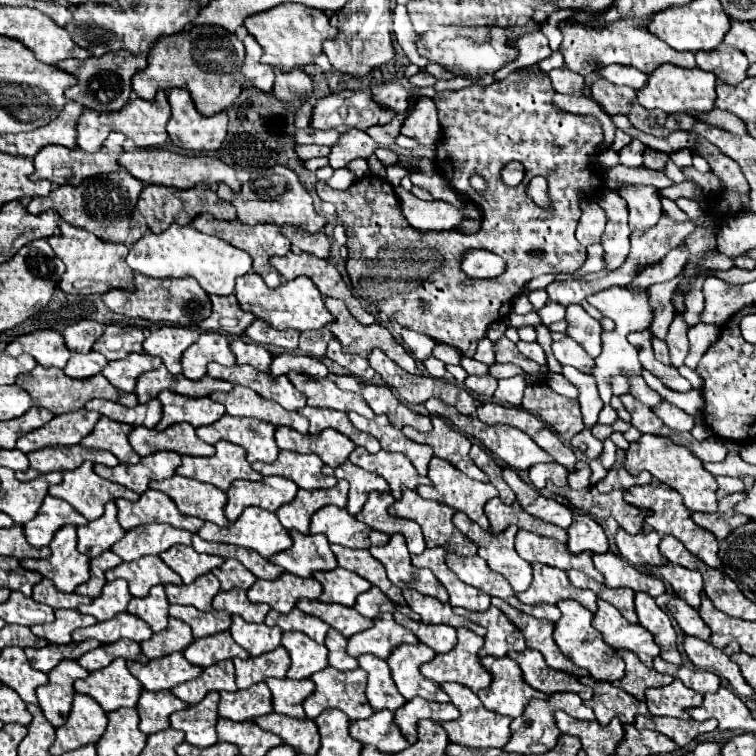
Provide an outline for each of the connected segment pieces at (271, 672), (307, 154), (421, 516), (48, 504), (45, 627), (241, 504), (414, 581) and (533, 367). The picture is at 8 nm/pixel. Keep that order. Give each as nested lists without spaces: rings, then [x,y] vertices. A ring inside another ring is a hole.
[[[276,648],[274,652],[262,654],[258,658],[248,658],[248,660],[240,660],[234,658],[234,666],[236,666],[236,684],[238,688],[246,690],[252,684],[264,682],[264,678],[286,678],[286,672],[290,668],[290,656],[286,652],[286,648]]]
[[[315,144],[296,145],[295,151],[296,156],[298,156],[300,160],[310,160],[310,158],[328,157],[330,154],[330,147]]]
[[[404,488],[402,498],[390,506],[390,514],[414,520],[422,526],[428,548],[442,546],[448,552],[458,552],[458,556],[474,556],[478,548],[462,532],[456,532],[456,526],[452,524],[454,512],[454,508],[434,500],[424,500],[408,488]]]
[[[46,496],[36,518],[24,524],[24,534],[32,546],[42,548],[52,542],[54,532],[60,530],[62,526],[66,526],[66,524],[80,526],[86,522],[88,520],[80,512],[76,512],[68,502]]]
[[[56,610],[56,620],[52,624],[36,624],[32,626],[32,632],[38,638],[46,638],[52,644],[68,644],[72,642],[72,632],[76,628],[92,626],[98,620],[92,616],[80,614],[78,610]]]
[[[266,476],[260,482],[236,480],[226,492],[228,494],[226,516],[232,522],[236,522],[242,510],[248,506],[260,506],[264,510],[276,512],[280,506],[292,502],[296,492],[298,486],[282,476]]]
[[[394,534],[386,546],[372,548],[370,554],[384,564],[390,582],[398,588],[414,588],[420,594],[432,596],[440,602],[448,602],[446,588],[436,580],[436,576],[430,570],[412,566],[410,552],[402,534]]]
[[[502,336],[502,338],[496,342],[496,362],[512,362],[512,364],[520,366],[522,370],[526,370],[526,372],[530,372],[530,374],[540,374],[540,376],[544,376],[544,374],[548,372],[548,368],[542,368],[540,364],[526,360],[526,358],[518,352],[516,344],[510,342],[506,336]]]

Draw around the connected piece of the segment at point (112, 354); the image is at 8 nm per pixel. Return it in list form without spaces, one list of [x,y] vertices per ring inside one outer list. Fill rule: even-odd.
[[[116,324],[104,326],[102,338],[94,344],[94,350],[104,354],[108,360],[120,360],[126,358],[132,352],[142,354],[142,342],[144,334],[138,328],[120,328]]]

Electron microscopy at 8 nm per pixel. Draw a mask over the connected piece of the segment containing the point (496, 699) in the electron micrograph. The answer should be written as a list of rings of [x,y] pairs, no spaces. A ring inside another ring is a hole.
[[[484,656],[482,666],[490,670],[492,674],[492,684],[486,689],[480,690],[477,695],[482,700],[482,704],[488,710],[494,710],[504,716],[520,716],[528,704],[530,698],[546,698],[542,692],[534,690],[528,686],[522,678],[520,666],[510,660],[508,656],[504,658],[494,658],[494,656]]]

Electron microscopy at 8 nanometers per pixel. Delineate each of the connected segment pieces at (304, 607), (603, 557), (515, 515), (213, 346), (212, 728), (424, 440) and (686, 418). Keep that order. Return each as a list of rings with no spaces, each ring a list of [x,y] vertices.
[[[300,600],[296,604],[296,608],[310,614],[310,616],[324,620],[326,624],[336,628],[346,638],[350,638],[352,634],[362,632],[362,630],[366,630],[374,624],[372,620],[358,614],[354,608],[348,608],[348,606],[342,606],[342,604],[322,604],[318,600]]]
[[[612,552],[594,554],[594,566],[604,574],[604,584],[608,588],[632,588],[634,592],[648,592],[654,598],[666,590],[660,578],[642,574],[628,560]]]
[[[492,498],[486,506],[486,516],[490,520],[490,530],[492,534],[500,534],[504,532],[510,524],[516,524],[518,528],[536,532],[540,536],[550,536],[550,538],[558,538],[558,542],[566,542],[568,540],[568,532],[564,528],[558,526],[550,526],[538,518],[534,518],[532,514],[526,514],[522,510],[522,506],[518,502],[514,502],[512,506],[502,504],[500,498]]]
[[[218,332],[200,334],[198,342],[194,342],[194,346],[186,350],[186,354],[182,354],[182,374],[188,380],[200,380],[204,376],[206,364],[210,362],[218,362],[222,366],[236,364],[236,358],[230,350],[226,336]]]
[[[210,692],[200,704],[194,704],[182,712],[174,712],[170,718],[172,728],[186,734],[186,742],[198,748],[208,748],[218,742],[216,722],[218,722],[218,692]]]
[[[432,416],[432,424],[434,424],[434,430],[428,432],[428,434],[422,434],[414,428],[402,428],[402,432],[414,442],[432,446],[434,456],[448,460],[452,466],[462,470],[466,476],[480,480],[480,482],[488,482],[488,476],[468,456],[470,446],[472,446],[470,440],[462,432],[452,430],[446,424],[446,420],[440,418],[440,416]]]
[[[660,402],[658,406],[652,406],[652,410],[664,422],[664,426],[676,432],[690,432],[694,426],[694,416],[678,410],[676,406],[670,406],[668,402]]]

